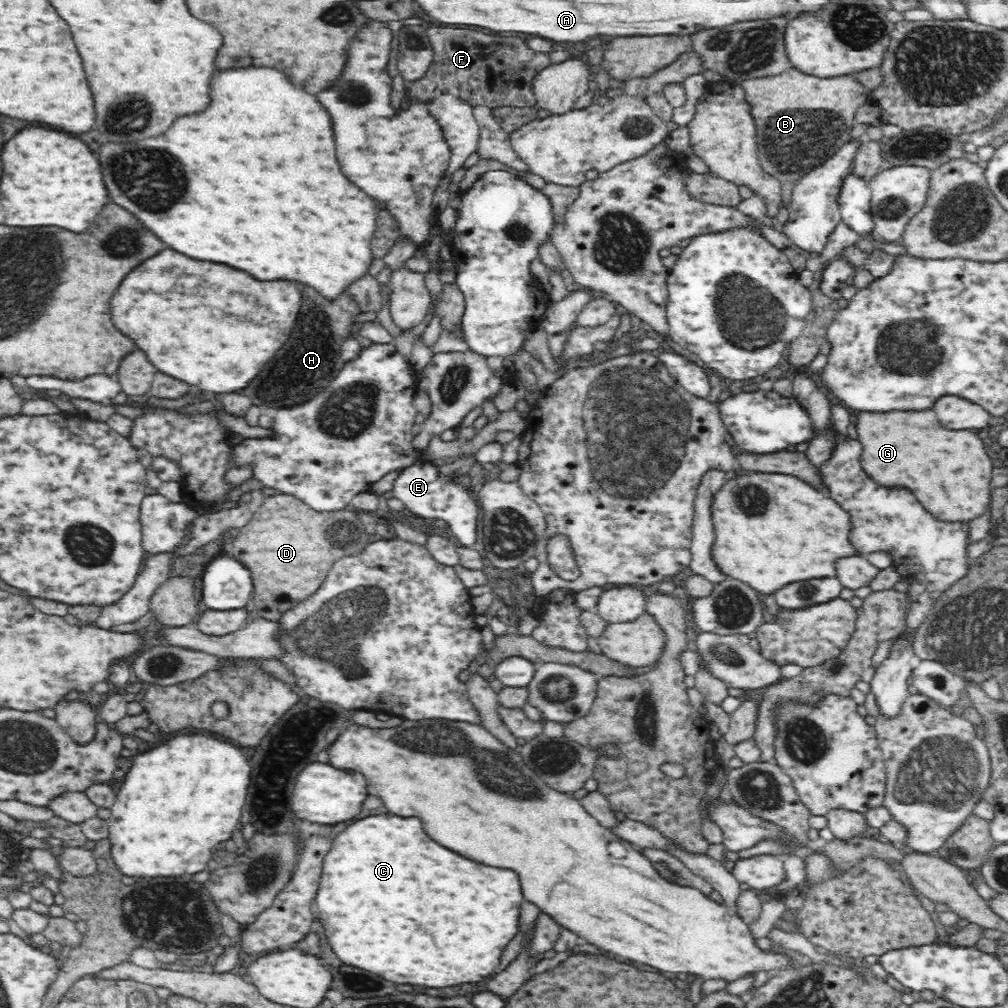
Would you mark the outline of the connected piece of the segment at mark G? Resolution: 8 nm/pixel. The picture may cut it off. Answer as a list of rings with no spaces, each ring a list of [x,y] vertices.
[[[862,412],[858,416],[858,436],[864,446],[862,466],[878,486],[884,488],[906,488],[922,504],[922,508],[944,523],[968,524],[986,514],[990,504],[992,484],[992,461],[982,438],[970,430],[946,430],[938,424],[936,414],[928,412]]]

